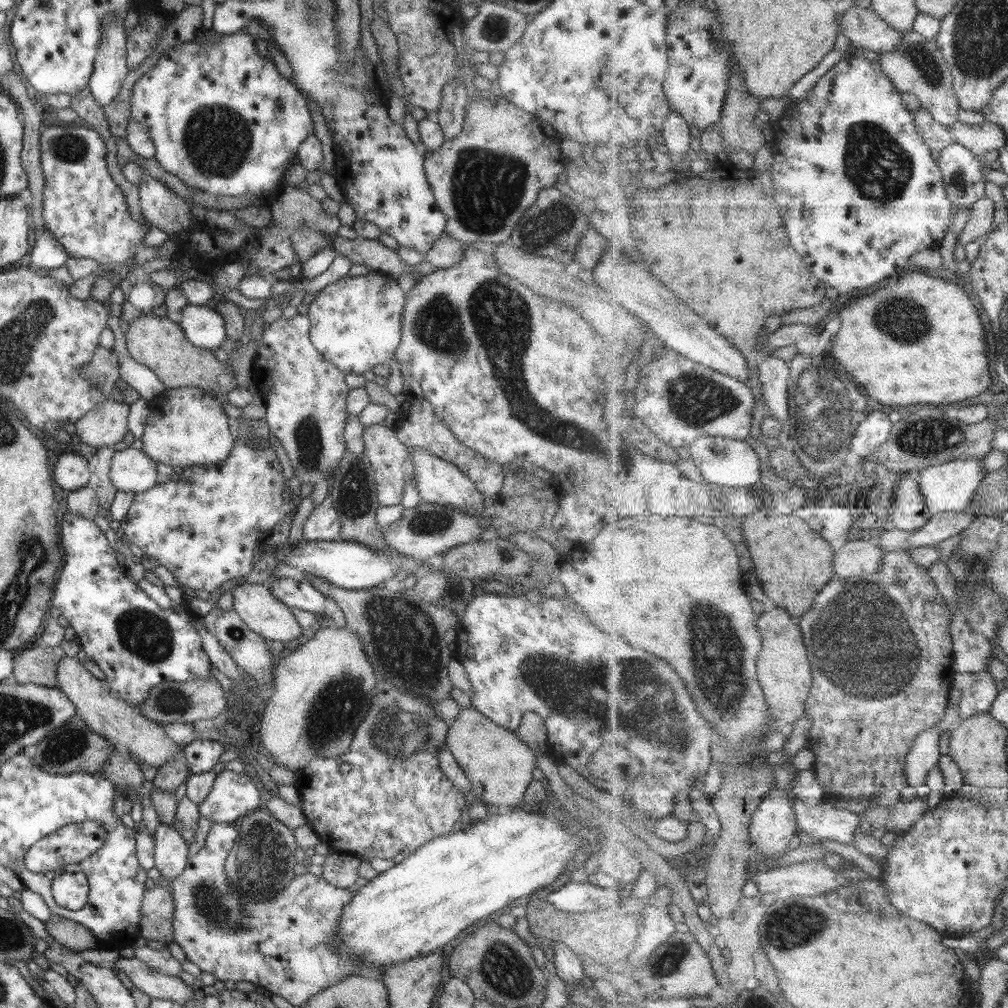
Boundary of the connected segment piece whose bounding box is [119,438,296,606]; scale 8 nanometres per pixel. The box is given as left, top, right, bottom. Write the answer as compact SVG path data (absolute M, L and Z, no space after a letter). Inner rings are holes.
M234 438L233 446L227 458L212 465L193 465L182 467L180 480L158 481L152 488L134 494L133 503L119 526L123 537L135 544L139 551L151 556L171 572L180 587L163 586L168 598L180 606L185 605L181 598L181 588L187 586L191 590L216 590L223 582L241 578L253 568L253 552L262 548L263 539L279 524L287 514L296 508L295 495L290 500L283 500L285 480L281 475L281 465L271 444L264 449L254 449L243 441Z

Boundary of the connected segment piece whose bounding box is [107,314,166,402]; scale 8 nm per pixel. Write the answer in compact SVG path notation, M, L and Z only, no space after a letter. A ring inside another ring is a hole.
M108 314L107 327L111 330L114 342L112 350L117 355L118 375L123 382L126 382L139 396L149 402L154 396L161 394L166 388L157 380L155 373L143 364L135 362L127 352L125 331L120 326L120 319L117 316Z

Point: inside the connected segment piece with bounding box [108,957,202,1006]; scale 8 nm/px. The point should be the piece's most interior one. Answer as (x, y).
(156, 985)

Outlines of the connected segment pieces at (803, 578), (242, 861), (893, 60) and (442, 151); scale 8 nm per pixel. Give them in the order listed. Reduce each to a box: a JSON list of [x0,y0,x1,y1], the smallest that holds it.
[[741,507,837,616],[223,808,297,902],[879,29,959,127],[422,90,564,244]]

